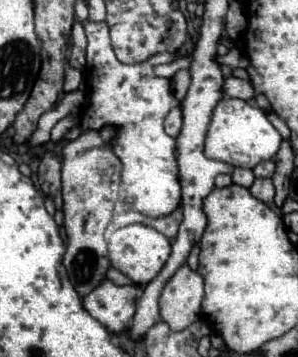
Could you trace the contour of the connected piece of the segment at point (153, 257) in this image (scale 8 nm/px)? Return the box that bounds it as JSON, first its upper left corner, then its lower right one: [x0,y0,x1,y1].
[107,224,171,286]

